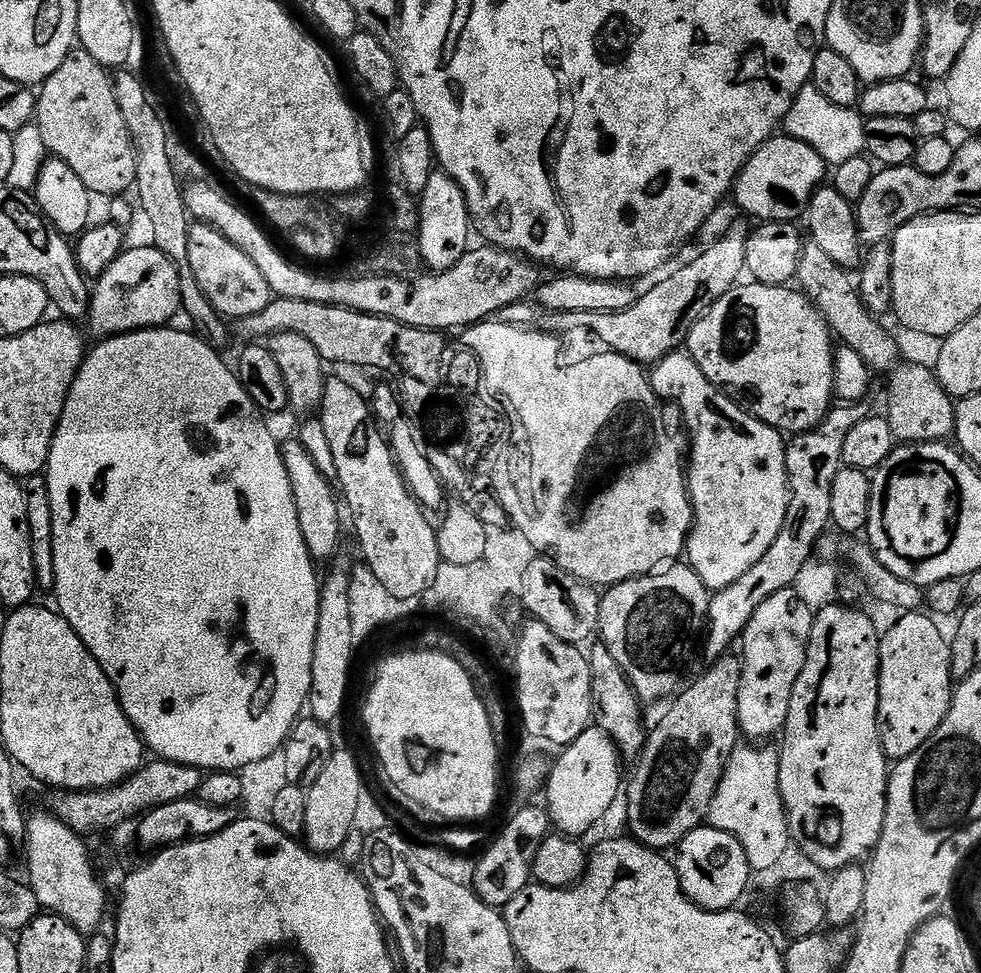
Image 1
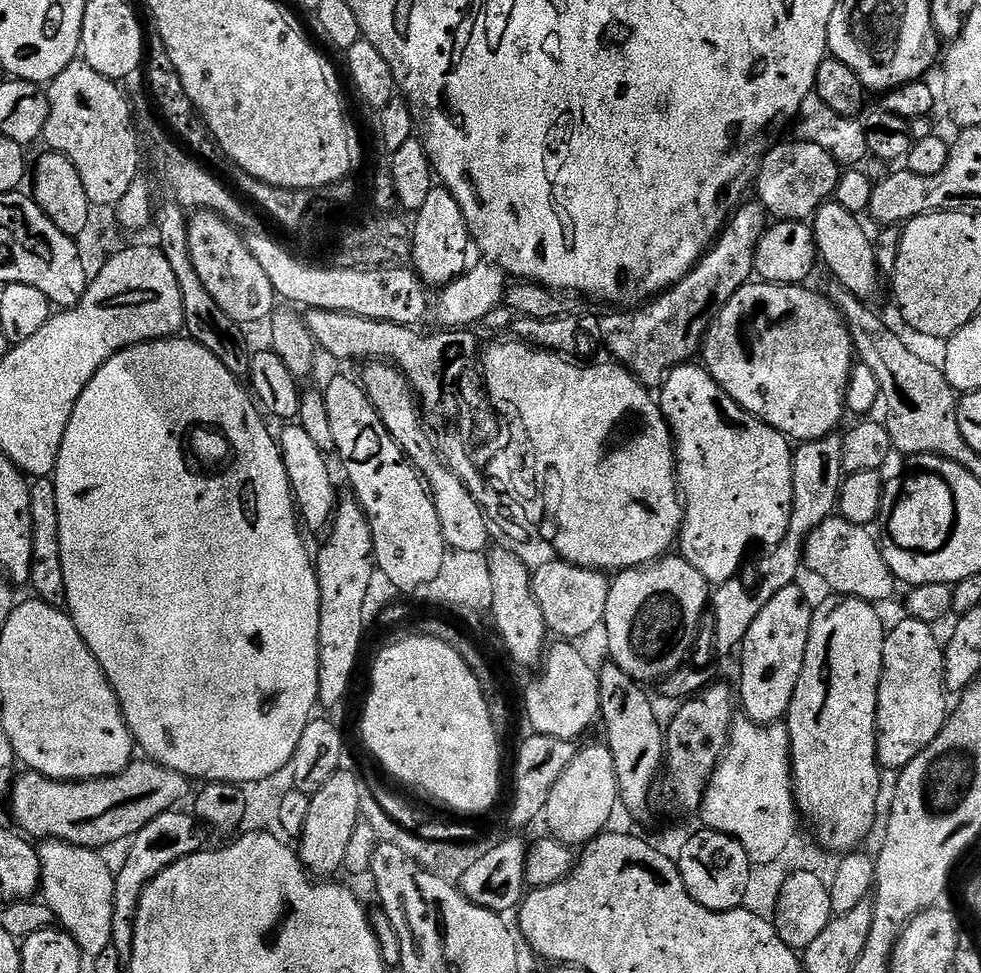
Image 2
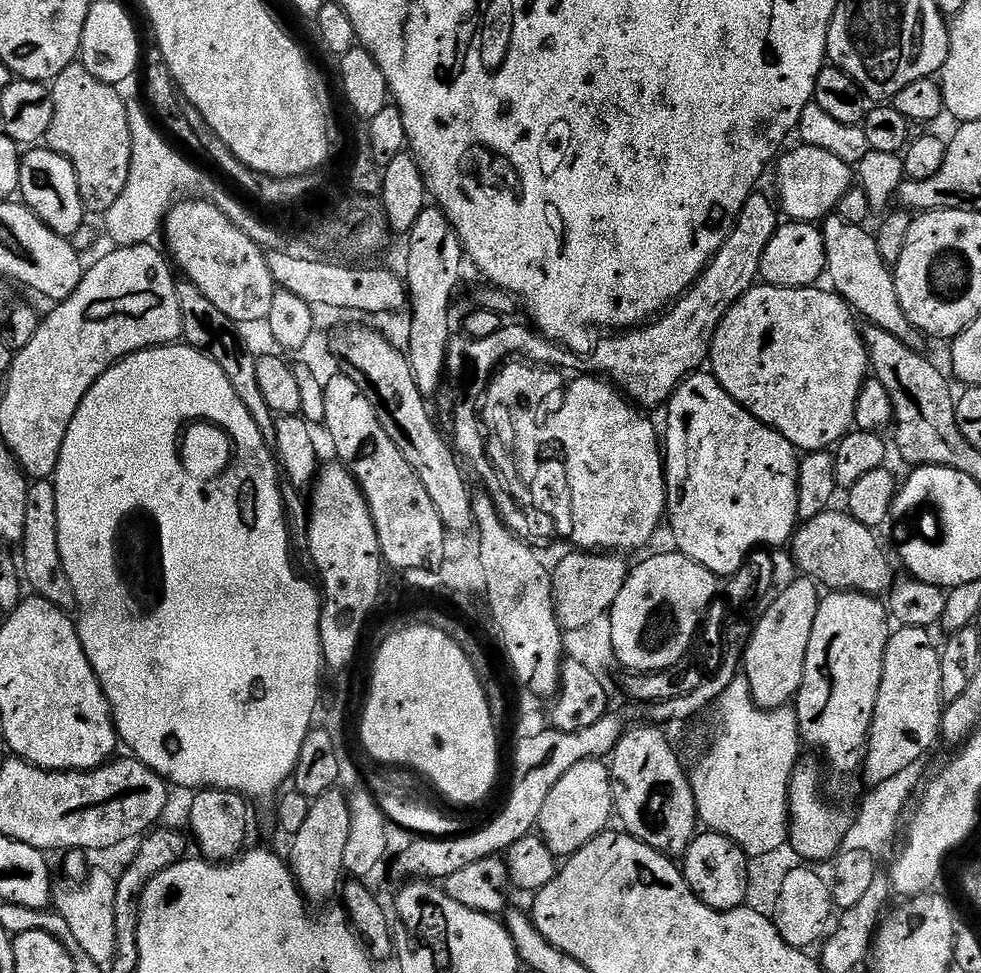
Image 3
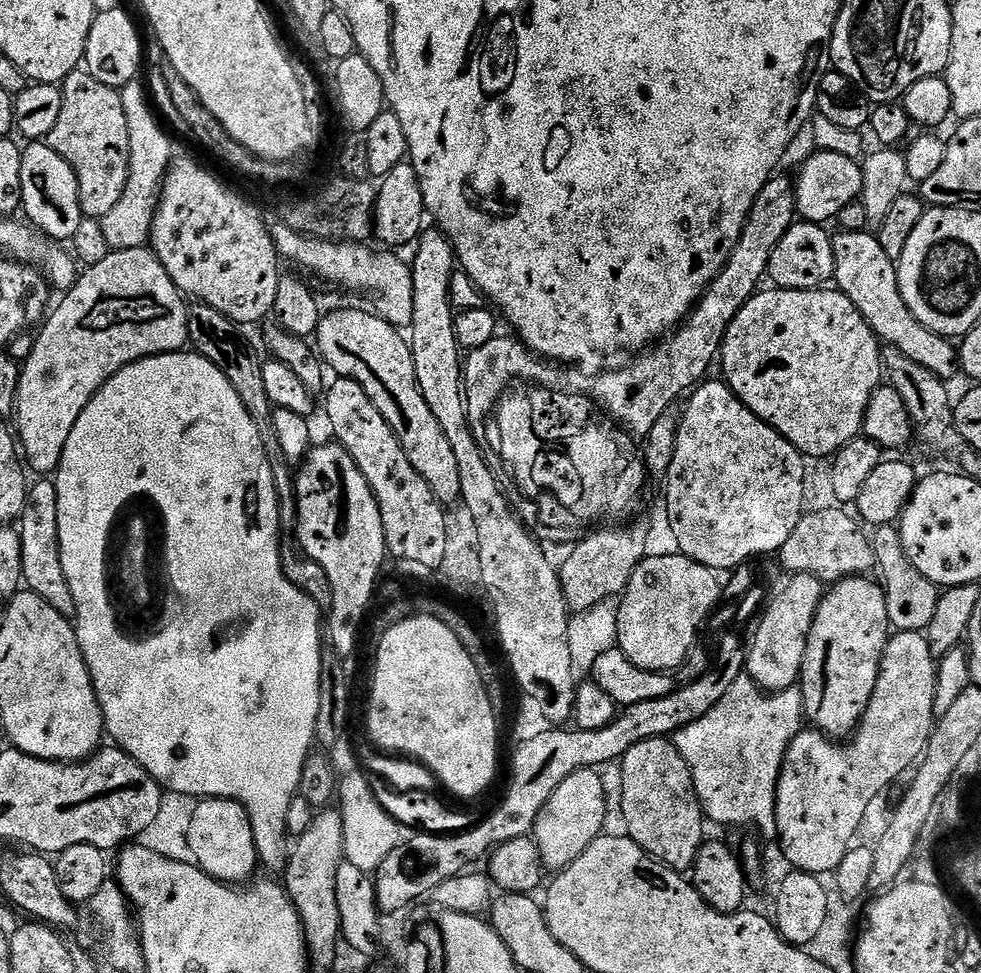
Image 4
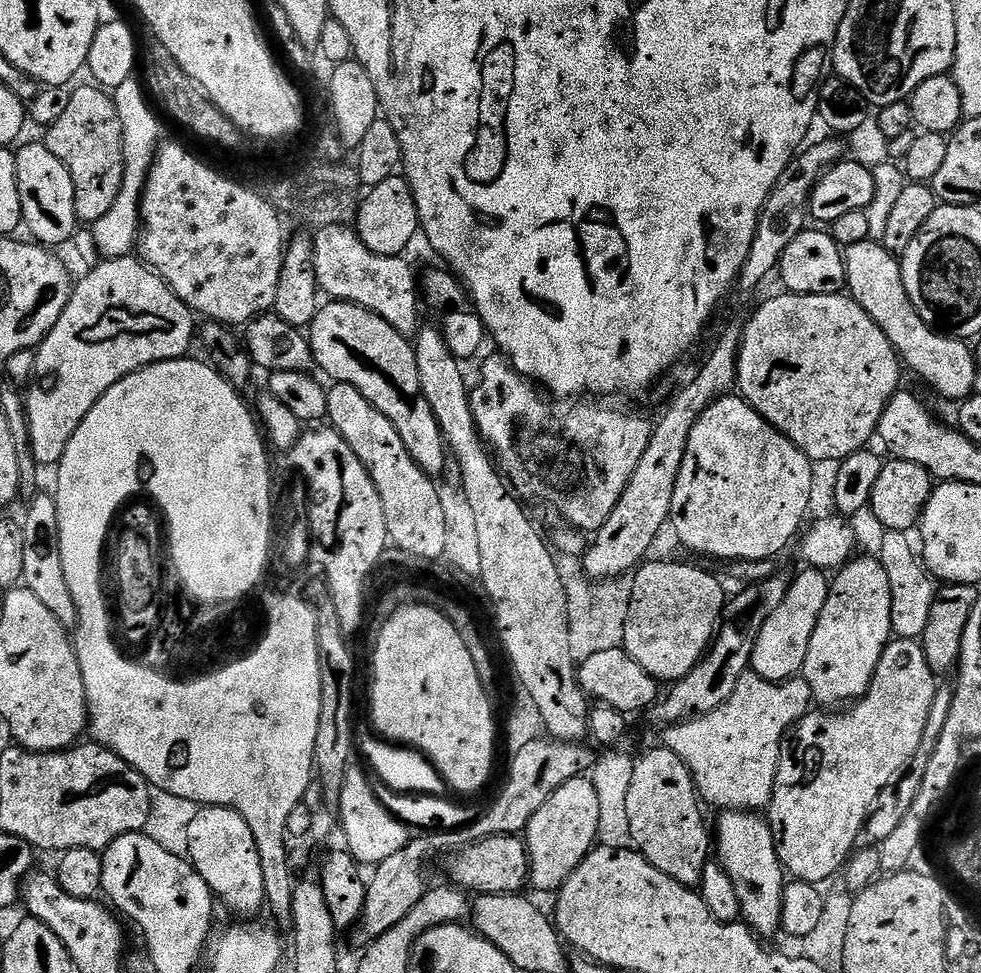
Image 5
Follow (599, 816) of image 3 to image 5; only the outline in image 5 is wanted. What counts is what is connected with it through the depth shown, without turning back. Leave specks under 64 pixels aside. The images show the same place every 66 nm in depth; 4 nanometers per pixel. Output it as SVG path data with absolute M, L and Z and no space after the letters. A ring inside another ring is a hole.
M576 776L570 782L558 786L542 810L530 818L522 839L527 845L531 887L540 892L555 893L574 874L574 870L588 857L597 843L599 820L598 795L588 778Z

